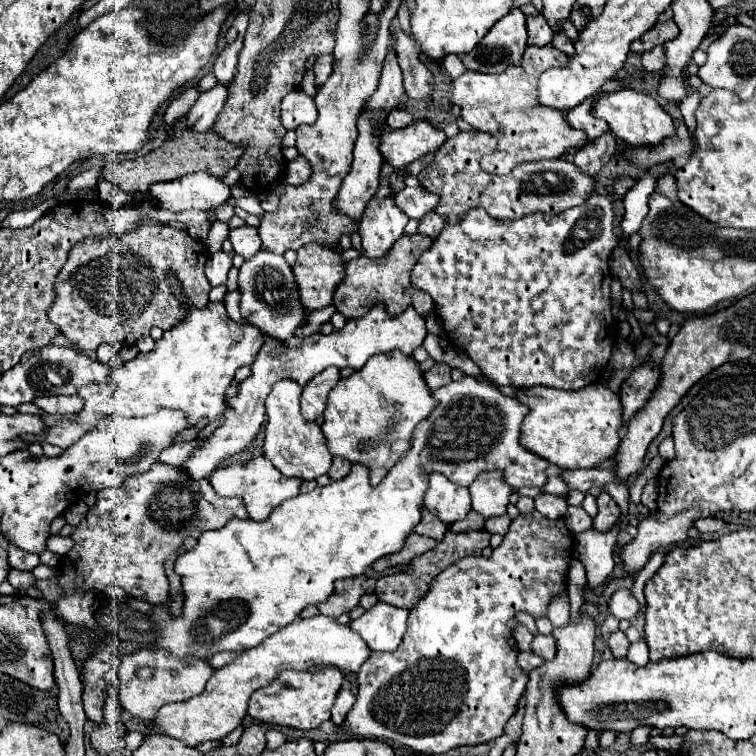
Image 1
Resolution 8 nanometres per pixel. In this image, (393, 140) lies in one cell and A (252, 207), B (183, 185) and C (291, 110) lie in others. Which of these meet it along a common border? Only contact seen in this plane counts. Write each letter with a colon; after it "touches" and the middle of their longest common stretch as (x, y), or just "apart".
A: apart
B: apart
C: apart

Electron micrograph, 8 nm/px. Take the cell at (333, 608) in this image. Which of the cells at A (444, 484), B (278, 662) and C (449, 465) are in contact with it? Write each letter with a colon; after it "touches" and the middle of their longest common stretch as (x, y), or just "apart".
A: apart
B: touches (327, 615)
C: touches (340, 579)

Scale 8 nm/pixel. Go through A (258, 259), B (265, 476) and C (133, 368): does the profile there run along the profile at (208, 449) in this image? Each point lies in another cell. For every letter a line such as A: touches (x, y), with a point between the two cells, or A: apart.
A: touches (278, 339)
B: touches (213, 471)
C: touches (257, 352)

